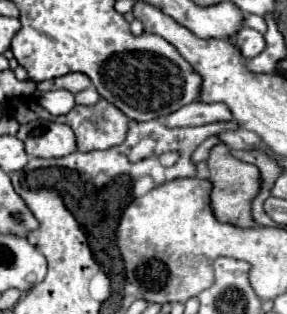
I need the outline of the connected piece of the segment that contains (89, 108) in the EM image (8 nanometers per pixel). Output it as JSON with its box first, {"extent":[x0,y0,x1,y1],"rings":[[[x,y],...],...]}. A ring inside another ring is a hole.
{"extent":[64,99,130,153],"rings":[[[100,99],[96,105],[76,105],[64,115],[64,123],[76,133],[78,151],[88,153],[120,145],[126,139],[130,119],[110,101]]]}

